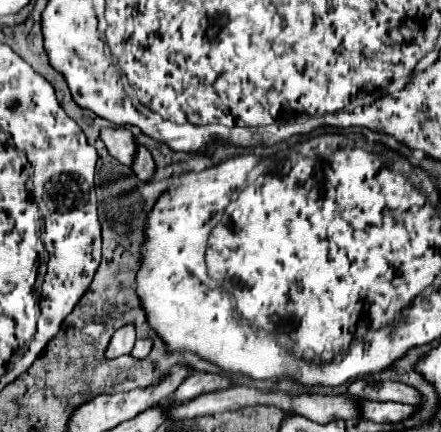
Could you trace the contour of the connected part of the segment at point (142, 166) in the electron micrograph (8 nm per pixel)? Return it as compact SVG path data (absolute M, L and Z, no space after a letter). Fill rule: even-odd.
M137 144L135 162L133 162L131 170L133 170L133 172L139 176L139 180L143 180L143 182L147 182L147 180L153 176L153 172L155 172L155 162L153 162L149 150L147 150L145 146L141 146L141 144Z

